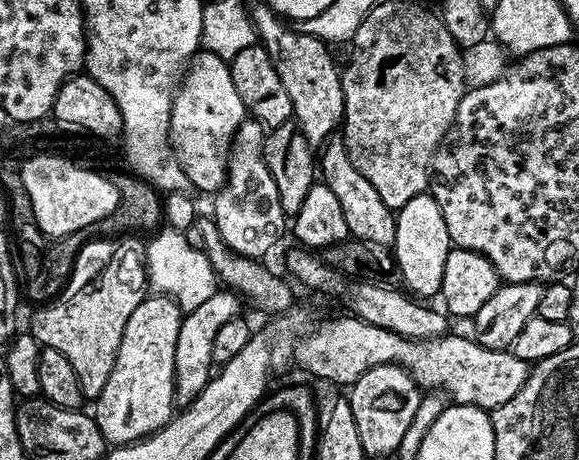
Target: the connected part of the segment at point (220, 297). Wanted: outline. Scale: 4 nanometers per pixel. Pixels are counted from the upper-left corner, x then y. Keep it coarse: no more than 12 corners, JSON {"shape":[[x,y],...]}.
{"shape":[[218,288],[183,313],[174,400],[191,406],[210,382],[212,340],[243,299]]}

